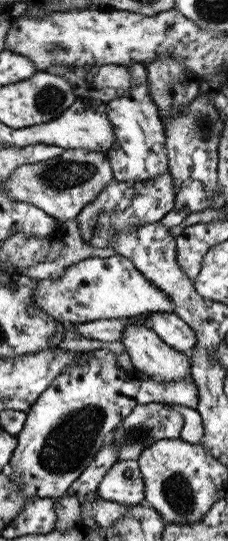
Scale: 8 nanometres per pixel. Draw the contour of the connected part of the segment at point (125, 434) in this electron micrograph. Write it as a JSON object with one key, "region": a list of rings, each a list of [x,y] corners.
{"region":[[[151,402],[139,404],[125,416],[125,419],[111,432],[113,448],[119,452],[118,461],[139,459],[139,453],[147,443],[159,439],[177,439],[183,429],[184,419],[179,411],[167,403]]]}

